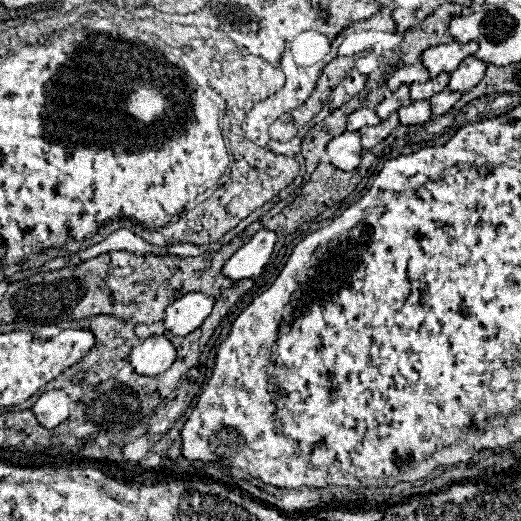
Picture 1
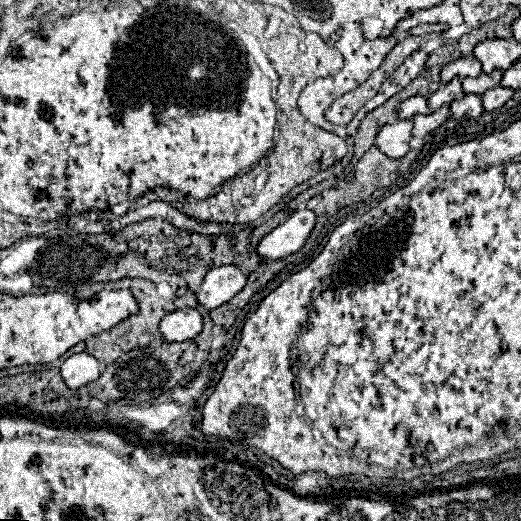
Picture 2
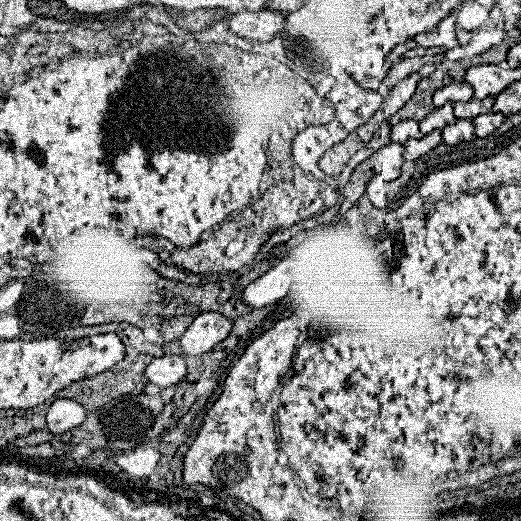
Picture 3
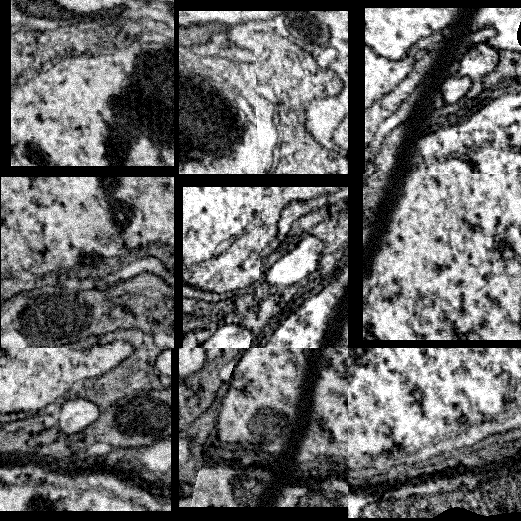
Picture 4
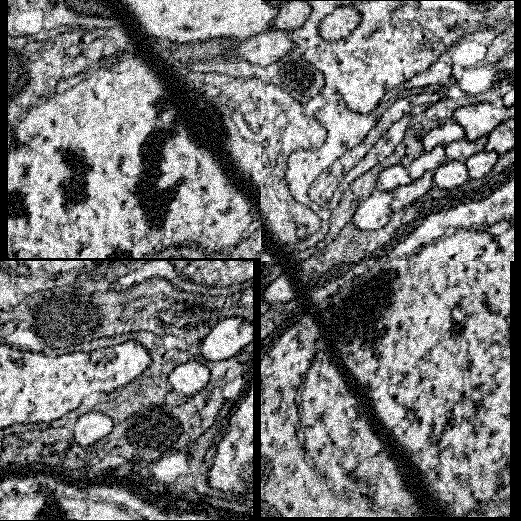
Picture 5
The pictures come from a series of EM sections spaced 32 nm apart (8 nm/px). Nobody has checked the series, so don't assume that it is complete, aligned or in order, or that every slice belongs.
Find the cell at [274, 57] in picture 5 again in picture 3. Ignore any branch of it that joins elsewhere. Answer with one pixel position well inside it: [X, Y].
[257, 27]

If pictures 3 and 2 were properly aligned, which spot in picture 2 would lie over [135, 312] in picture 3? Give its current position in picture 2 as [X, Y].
[148, 267]

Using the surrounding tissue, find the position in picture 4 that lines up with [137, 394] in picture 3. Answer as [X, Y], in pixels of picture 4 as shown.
[151, 387]

